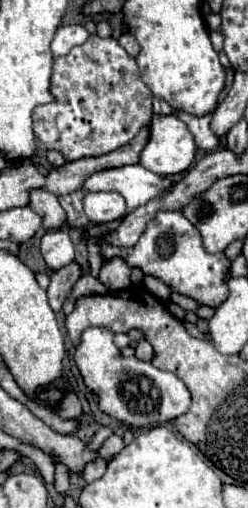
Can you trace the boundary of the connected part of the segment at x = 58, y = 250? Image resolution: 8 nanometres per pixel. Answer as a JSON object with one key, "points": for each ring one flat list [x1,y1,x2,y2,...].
{"points":[[48,230,40,240,40,252,52,270,58,270,74,260,74,246,66,230]]}

